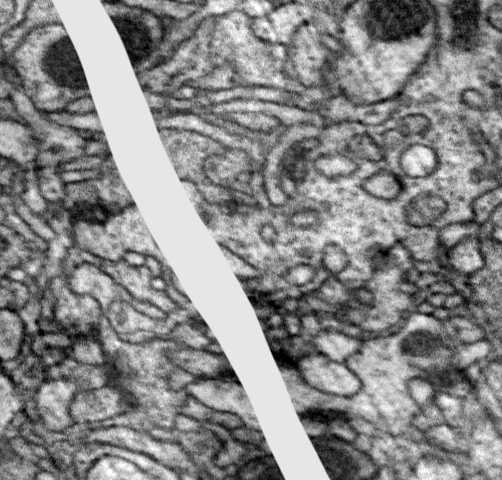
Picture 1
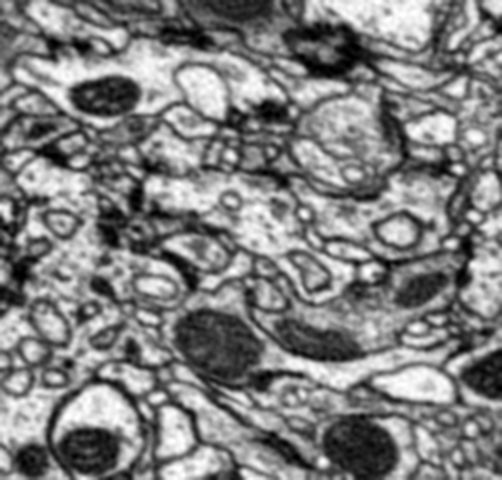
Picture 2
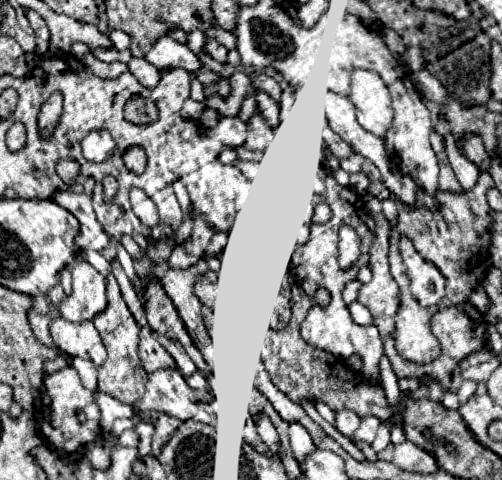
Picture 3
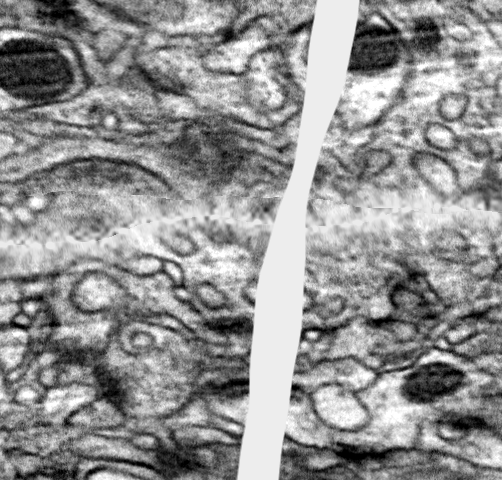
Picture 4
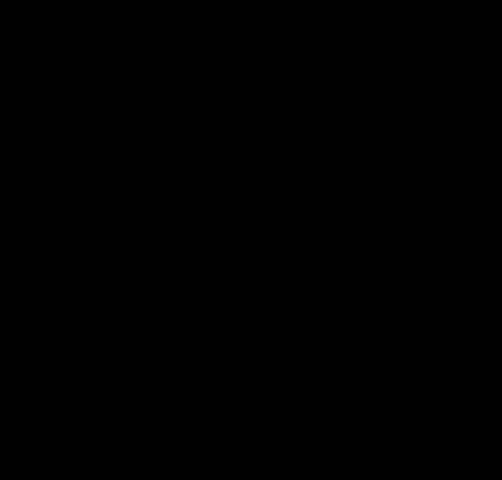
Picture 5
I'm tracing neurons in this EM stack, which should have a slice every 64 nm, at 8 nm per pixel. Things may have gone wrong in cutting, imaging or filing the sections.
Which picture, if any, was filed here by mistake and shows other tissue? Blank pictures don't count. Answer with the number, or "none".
none

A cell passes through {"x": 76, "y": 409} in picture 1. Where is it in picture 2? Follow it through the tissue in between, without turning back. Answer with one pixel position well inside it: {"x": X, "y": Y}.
{"x": 405, "y": 106}

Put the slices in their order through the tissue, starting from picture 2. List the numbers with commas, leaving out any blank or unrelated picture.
2, 4, 3, 1

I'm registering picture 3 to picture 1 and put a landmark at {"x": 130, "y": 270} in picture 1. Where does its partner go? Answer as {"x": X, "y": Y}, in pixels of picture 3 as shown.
{"x": 373, "y": 309}

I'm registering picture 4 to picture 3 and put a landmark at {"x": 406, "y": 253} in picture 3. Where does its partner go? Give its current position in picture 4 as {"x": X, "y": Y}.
{"x": 170, "y": 336}

